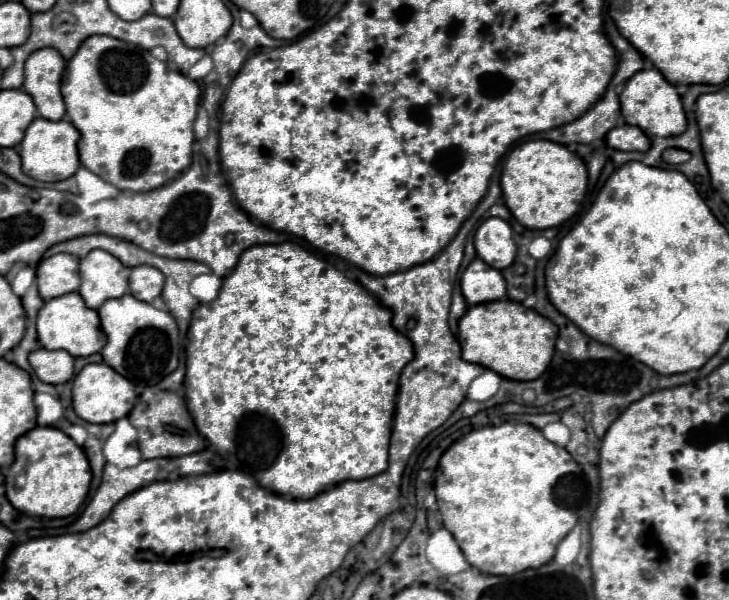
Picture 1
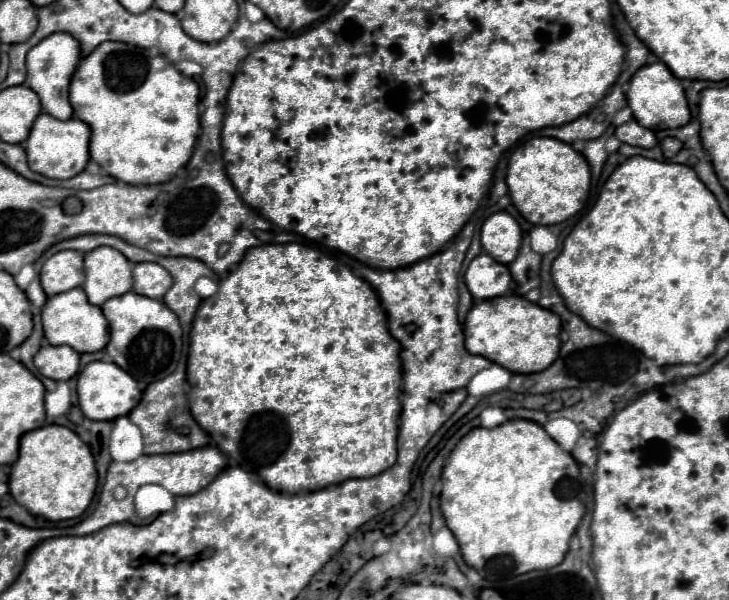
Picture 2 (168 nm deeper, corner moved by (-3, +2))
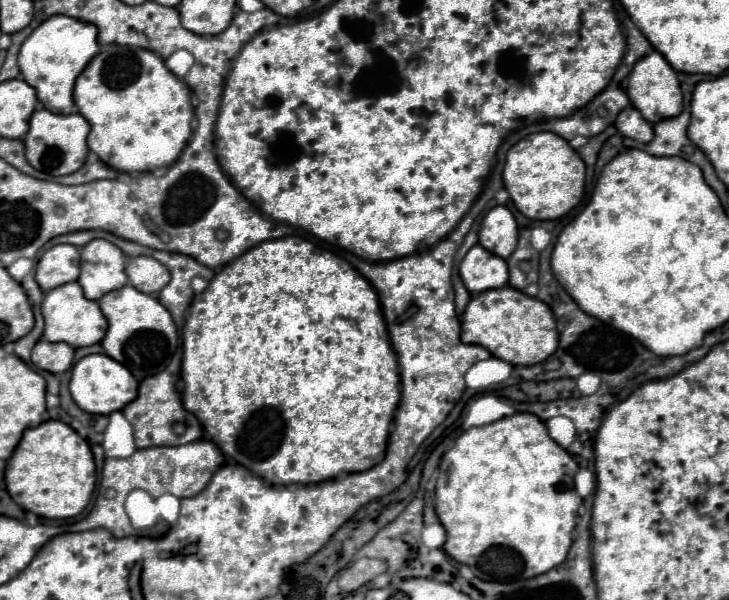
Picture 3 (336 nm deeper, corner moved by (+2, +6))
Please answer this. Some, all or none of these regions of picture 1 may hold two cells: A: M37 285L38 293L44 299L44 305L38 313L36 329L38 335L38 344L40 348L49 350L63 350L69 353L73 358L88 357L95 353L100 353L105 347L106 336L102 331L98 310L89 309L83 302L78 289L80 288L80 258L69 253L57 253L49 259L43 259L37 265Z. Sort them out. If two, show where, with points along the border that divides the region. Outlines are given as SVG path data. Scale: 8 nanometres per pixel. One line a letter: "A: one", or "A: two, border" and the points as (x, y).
A: two, border (77, 292), (67, 292), (49, 298), (44, 302)

